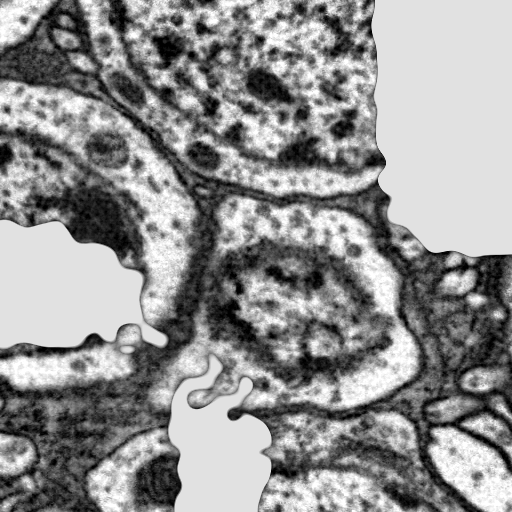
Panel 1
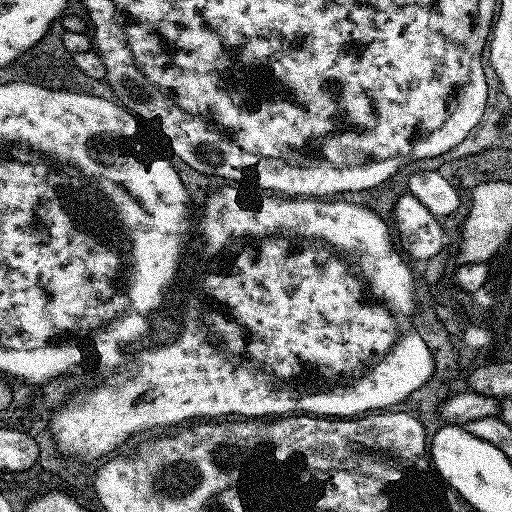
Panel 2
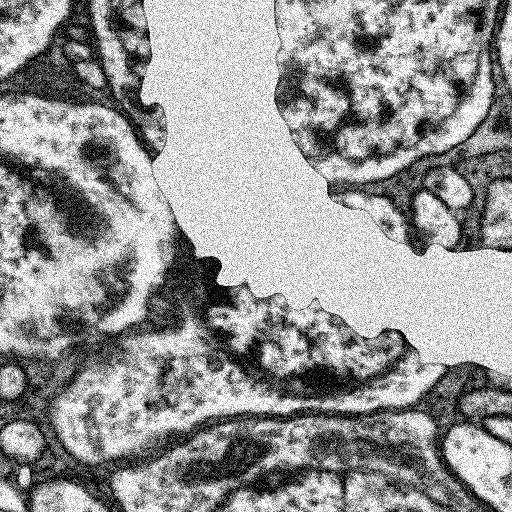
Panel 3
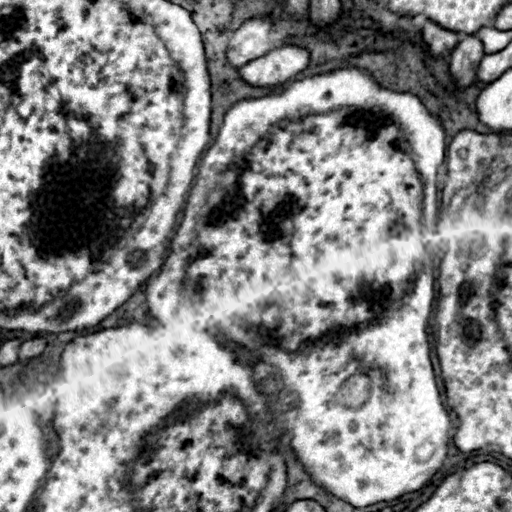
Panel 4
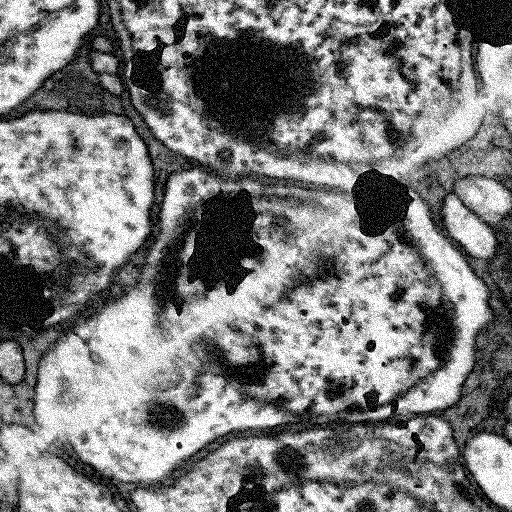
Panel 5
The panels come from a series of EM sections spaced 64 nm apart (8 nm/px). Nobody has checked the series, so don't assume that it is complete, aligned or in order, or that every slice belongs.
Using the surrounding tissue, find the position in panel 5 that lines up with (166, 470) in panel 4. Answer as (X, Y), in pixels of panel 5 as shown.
(13, 227)

